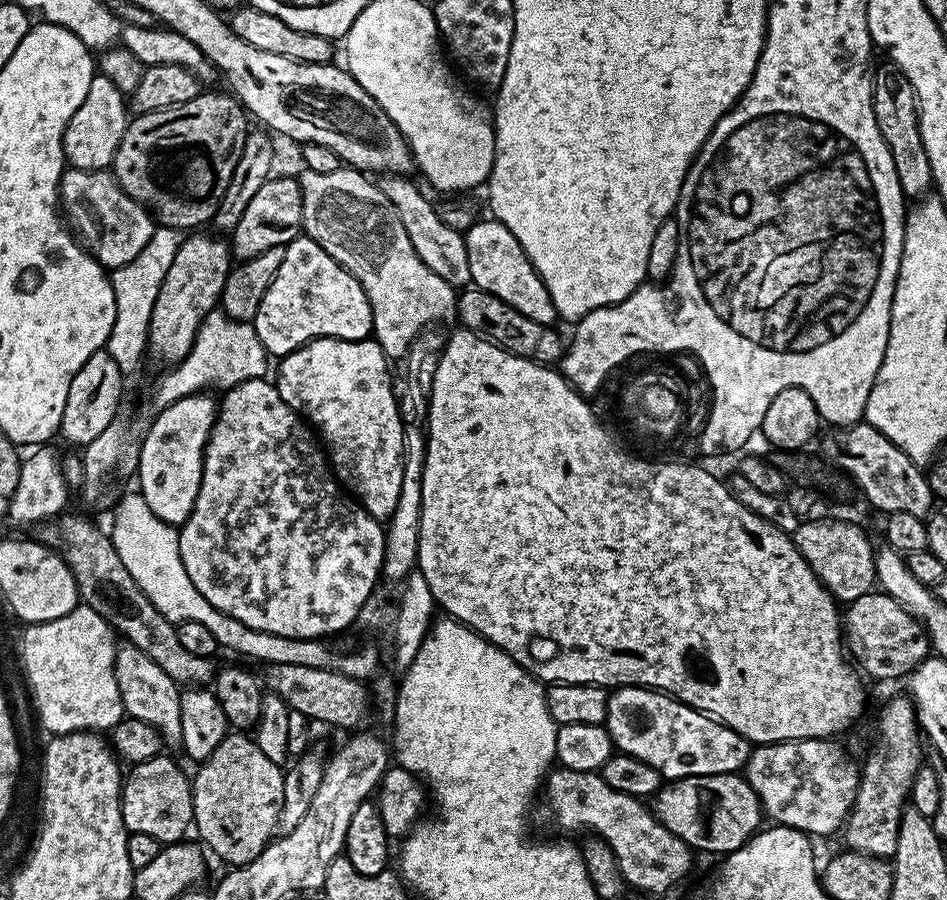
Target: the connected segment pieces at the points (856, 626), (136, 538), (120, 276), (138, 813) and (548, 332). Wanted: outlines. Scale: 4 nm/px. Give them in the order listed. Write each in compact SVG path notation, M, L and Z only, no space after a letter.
M882 590L862 594L862 598L851 601L843 609L842 636L859 671L865 677L873 676L876 680L896 680L899 676L907 678L930 656L928 631Z
M139 491L128 492L116 504L112 512L112 528L110 527L112 545L118 550L118 558L122 558L122 566L130 570L130 578L138 582L142 594L150 598L154 607L173 624L182 622L202 622L202 626L210 626L210 634L214 634L217 645L221 649L229 648L232 652L241 652L252 660L264 660L270 664L297 664L310 666L324 657L326 648L323 639L291 640L274 634L256 632L248 628L238 618L230 618L222 610L212 604L211 599L203 591L196 589L193 573L186 570L180 557L180 534L175 524L162 522L150 506L146 506L146 498Z
M157 227L150 242L146 242L146 246L142 249L142 254L138 254L134 262L115 269L111 273L116 317L106 350L110 358L118 362L118 370L125 378L132 378L132 375L139 370L140 363L146 360L150 314L154 314L154 302L158 298L162 278L166 278L166 270L170 270L170 262L174 262L174 254L178 254L178 246L184 238L185 233L181 229Z
M167 755L131 765L129 772L132 773L123 777L120 790L124 827L134 834L150 834L150 838L158 838L161 846L183 841L194 824L189 773L184 773Z
M468 286L457 295L455 319L459 327L477 332L484 339L500 345L515 356L535 360L536 363L545 366L555 365L564 358L565 337L563 340L555 332L557 329L553 325L534 322L534 318L526 318L526 314L518 314L514 306L506 306L502 298L494 298L494 294L486 294L486 290L481 288Z

